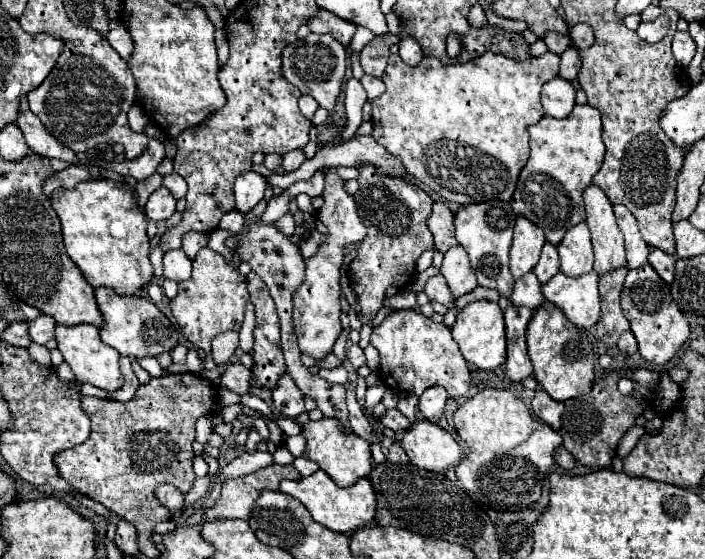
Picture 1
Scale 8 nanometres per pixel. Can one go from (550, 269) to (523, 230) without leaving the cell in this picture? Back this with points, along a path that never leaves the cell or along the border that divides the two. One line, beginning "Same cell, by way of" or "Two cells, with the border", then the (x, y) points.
Two cells, with the border (533, 271), (533, 269), (537, 266), (537, 263), (539, 262), (541, 251), (543, 250), (543, 247), (545, 246), (546, 242)

